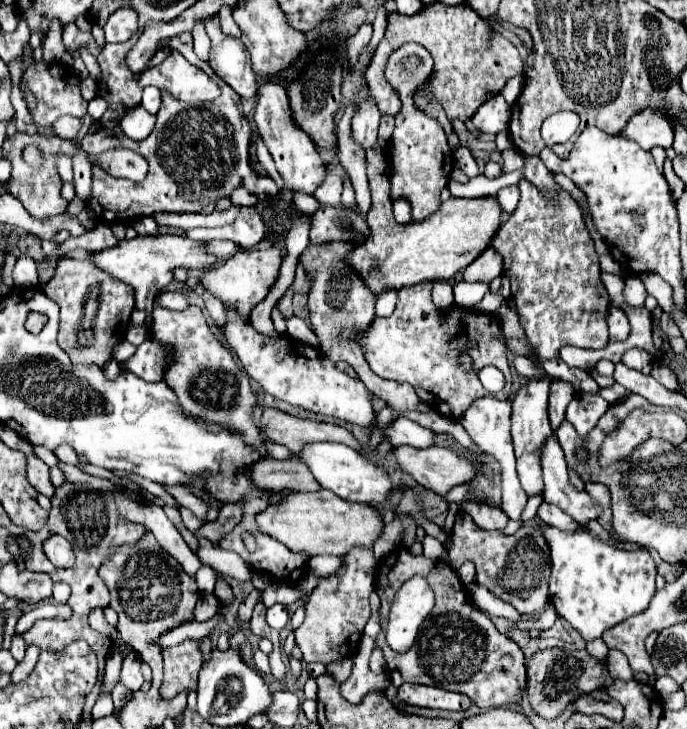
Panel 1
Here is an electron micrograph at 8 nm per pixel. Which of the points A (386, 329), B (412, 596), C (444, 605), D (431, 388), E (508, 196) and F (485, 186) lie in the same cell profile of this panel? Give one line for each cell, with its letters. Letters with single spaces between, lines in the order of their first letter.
A D
B
C
E
F

